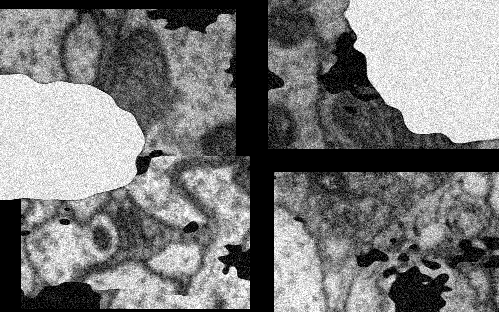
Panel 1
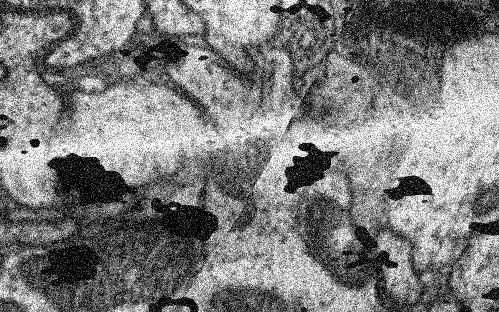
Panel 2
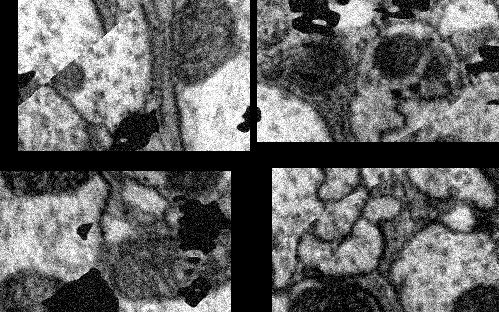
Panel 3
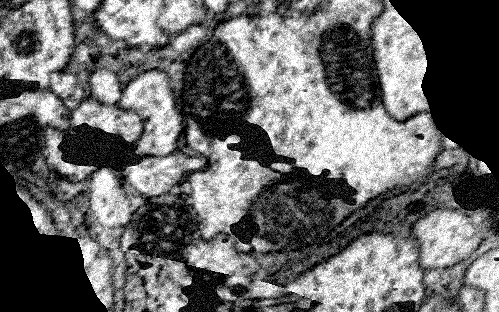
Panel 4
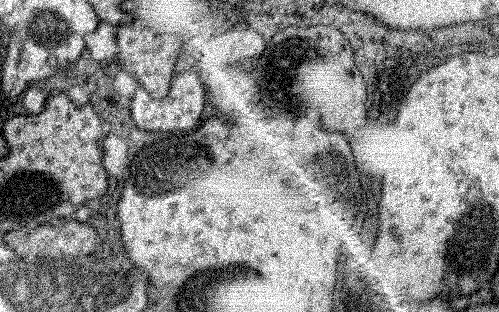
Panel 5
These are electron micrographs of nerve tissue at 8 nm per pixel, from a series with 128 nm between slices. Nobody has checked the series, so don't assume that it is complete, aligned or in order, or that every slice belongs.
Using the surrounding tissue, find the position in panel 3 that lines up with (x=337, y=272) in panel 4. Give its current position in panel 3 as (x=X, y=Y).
(x=145, y=57)

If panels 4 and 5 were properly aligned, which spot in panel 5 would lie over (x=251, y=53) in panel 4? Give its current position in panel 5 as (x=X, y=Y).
(x=169, y=215)

